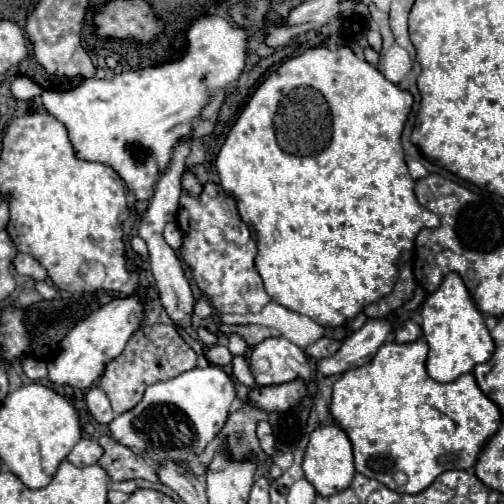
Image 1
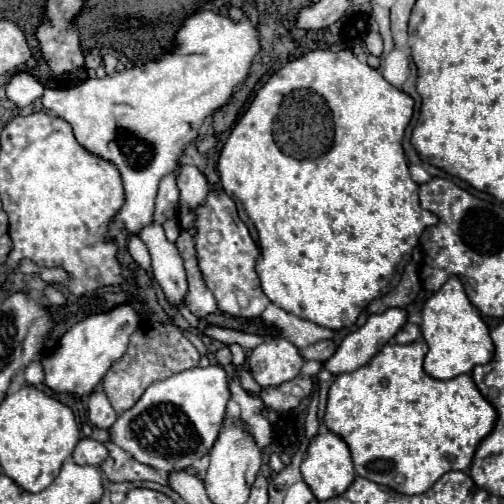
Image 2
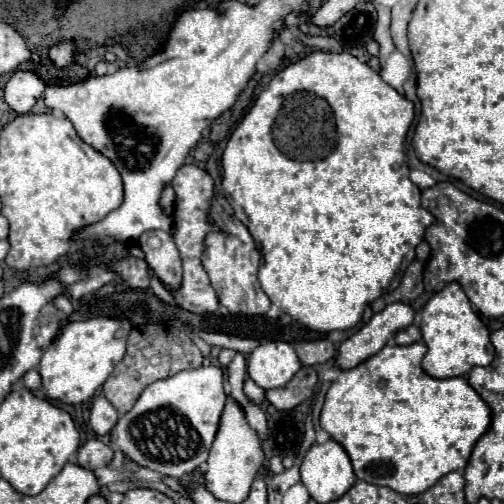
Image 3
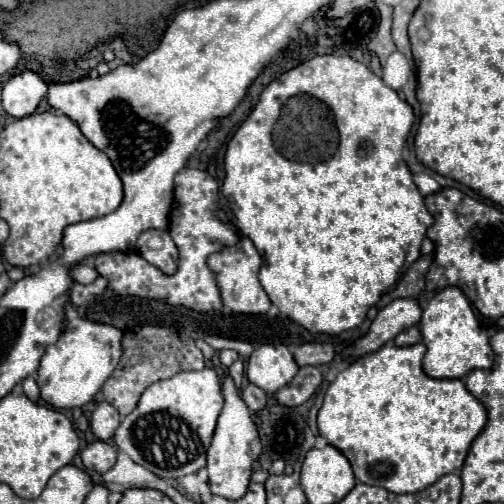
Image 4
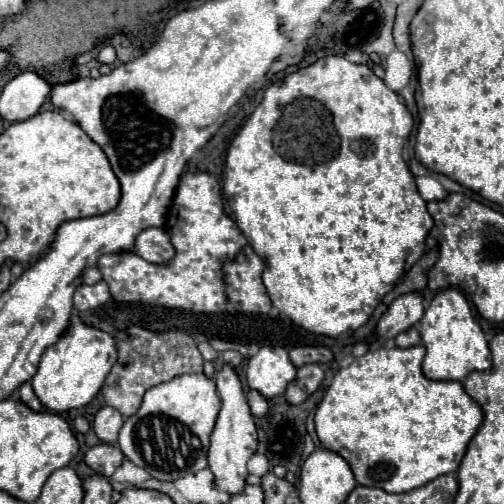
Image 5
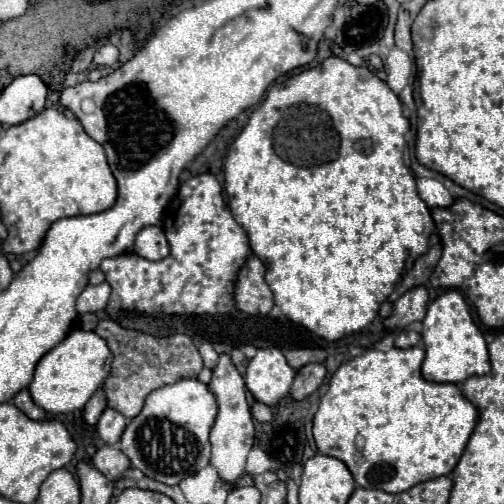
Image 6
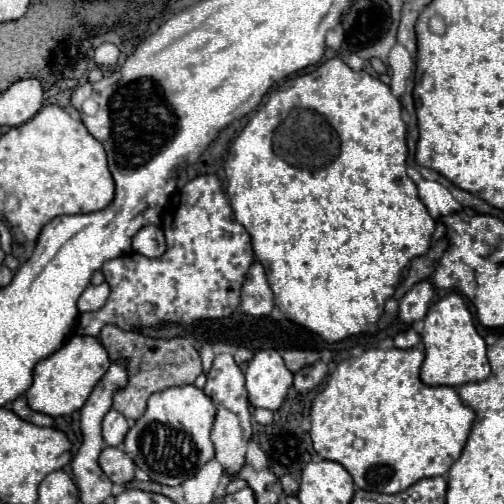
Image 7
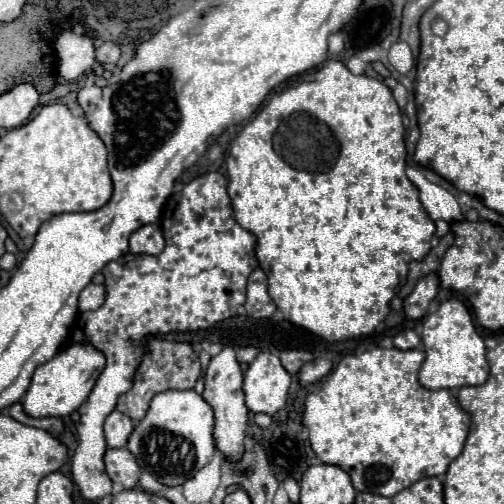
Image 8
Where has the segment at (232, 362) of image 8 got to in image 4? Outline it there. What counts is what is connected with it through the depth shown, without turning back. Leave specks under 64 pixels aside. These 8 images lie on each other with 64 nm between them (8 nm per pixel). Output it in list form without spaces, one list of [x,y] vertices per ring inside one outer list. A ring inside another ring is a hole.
[[[226,376],[222,380],[222,394],[224,394],[224,408],[218,416],[218,424],[214,430],[212,446],[208,448],[208,474],[210,474],[210,488],[216,496],[224,496],[230,500],[238,500],[246,494],[250,476],[252,476],[252,462],[260,458],[262,446],[258,438],[256,424],[248,406],[244,404],[240,390],[236,388],[234,380]]]

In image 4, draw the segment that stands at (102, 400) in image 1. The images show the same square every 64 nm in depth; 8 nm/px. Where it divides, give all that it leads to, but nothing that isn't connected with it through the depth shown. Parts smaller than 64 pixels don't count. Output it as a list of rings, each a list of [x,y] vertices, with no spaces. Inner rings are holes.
[[[100,402],[90,418],[90,428],[98,440],[110,440],[120,426],[120,414],[108,402]]]

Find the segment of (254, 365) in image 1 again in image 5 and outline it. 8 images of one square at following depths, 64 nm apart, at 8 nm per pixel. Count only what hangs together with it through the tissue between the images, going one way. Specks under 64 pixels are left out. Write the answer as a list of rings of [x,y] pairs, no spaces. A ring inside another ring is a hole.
[[[262,346],[246,366],[248,386],[260,392],[266,400],[284,394],[294,378],[296,368],[282,346]]]

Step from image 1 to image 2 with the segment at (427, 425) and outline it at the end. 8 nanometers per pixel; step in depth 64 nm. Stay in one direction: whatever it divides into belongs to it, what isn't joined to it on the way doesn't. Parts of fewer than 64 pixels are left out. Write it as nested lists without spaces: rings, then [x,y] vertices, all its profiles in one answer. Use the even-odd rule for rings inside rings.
[[[424,340],[406,346],[386,344],[368,364],[354,372],[338,374],[328,392],[324,424],[348,444],[356,474],[370,482],[390,486],[400,494],[424,494],[442,474],[450,470],[466,472],[478,444],[492,432],[496,422],[496,410],[484,400],[468,374],[452,380],[428,376],[422,368],[426,352],[428,346]],[[398,474],[404,476],[402,484],[396,482]]]

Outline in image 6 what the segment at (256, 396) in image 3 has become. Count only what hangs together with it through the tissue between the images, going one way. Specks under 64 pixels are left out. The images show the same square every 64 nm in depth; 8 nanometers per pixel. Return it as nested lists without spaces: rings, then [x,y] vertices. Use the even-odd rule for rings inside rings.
[[[254,402],[252,406],[252,416],[258,420],[258,422],[270,422],[272,420],[272,410],[260,402]]]

